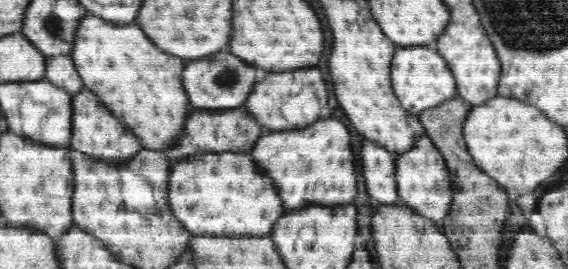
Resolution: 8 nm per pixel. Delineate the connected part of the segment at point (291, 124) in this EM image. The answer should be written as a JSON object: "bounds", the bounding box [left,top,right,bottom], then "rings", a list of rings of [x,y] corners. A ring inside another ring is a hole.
{"bounds":[243,68,328,131],"rings":[[[298,68],[288,72],[272,72],[266,80],[260,80],[250,93],[250,100],[243,105],[254,116],[266,131],[287,131],[304,128],[314,124],[328,104],[328,90],[324,76],[318,68]],[[318,100],[318,102],[316,102]]]}

